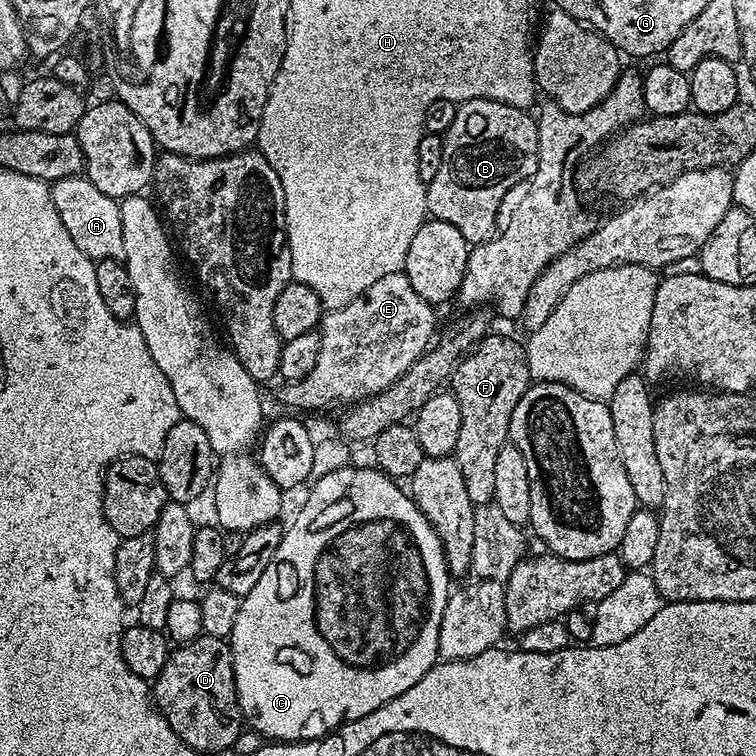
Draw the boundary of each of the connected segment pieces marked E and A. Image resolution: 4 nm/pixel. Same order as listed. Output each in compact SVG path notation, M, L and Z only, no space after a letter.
M403 271L394 274L386 274L386 278L378 278L374 286L366 286L358 298L354 298L346 306L338 309L338 314L332 314L323 321L320 341L322 350L318 354L318 362L314 364L314 370L306 374L306 378L283 385L280 392L280 400L289 404L292 408L305 408L308 412L316 412L319 408L328 408L339 400L350 400L349 402L360 402L369 396L374 396L386 390L418 358L422 358L433 343L432 335L436 332L437 309L427 304L419 294L410 286L410 278L406 278Z
M83 175L71 176L65 180L55 181L51 185L52 197L62 222L70 230L70 238L93 261L119 260L124 254L123 224L120 205L110 199L94 182Z

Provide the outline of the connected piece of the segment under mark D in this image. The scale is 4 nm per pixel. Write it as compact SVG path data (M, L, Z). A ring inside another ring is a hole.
M203 635L191 644L177 647L154 680L154 703L198 754L224 752L234 747L246 721L236 700L231 643Z

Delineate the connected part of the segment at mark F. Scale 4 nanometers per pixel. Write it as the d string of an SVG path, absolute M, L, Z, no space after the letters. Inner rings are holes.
M489 334L460 361L450 381L450 391L458 398L458 406L462 409L462 431L458 434L458 446L454 459L458 470L462 470L462 478L466 482L466 494L470 494L470 502L474 506L491 504L494 498L494 469L498 450L509 443L510 418L514 414L514 406L522 402L522 394L526 394L529 384L533 383L528 365L528 354L523 343L511 340L508 336Z

